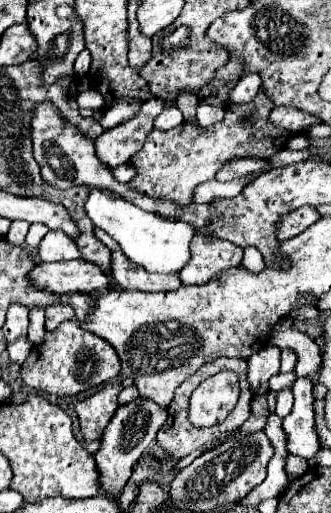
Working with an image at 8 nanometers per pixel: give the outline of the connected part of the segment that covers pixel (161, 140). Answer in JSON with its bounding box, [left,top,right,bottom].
[130,90,294,206]

